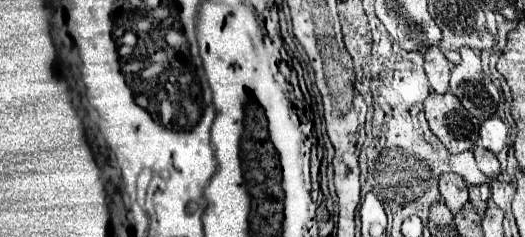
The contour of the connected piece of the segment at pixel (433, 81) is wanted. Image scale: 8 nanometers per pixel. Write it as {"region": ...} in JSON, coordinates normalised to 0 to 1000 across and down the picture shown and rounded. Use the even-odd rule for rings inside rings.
{"region":[[[834,198],[815,207],[815,224],[808,232],[808,291],[811,291],[811,316],[819,333],[819,367],[830,392],[853,392],[853,376],[857,376],[857,359],[853,359],[857,266]]]}

